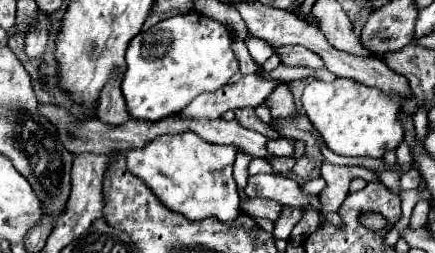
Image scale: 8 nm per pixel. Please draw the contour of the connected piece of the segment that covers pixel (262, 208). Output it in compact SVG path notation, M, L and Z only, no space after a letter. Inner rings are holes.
M241 199L241 213L249 217L261 217L269 221L277 221L281 213L281 203L271 201L271 199Z

